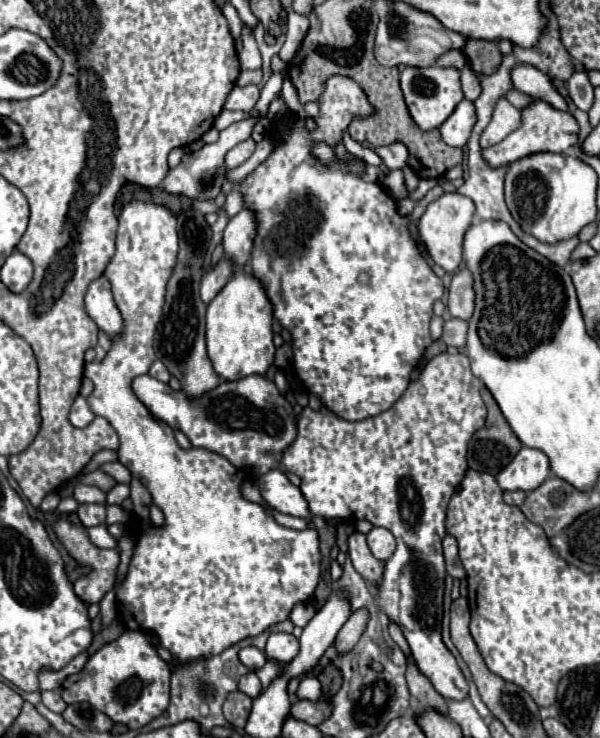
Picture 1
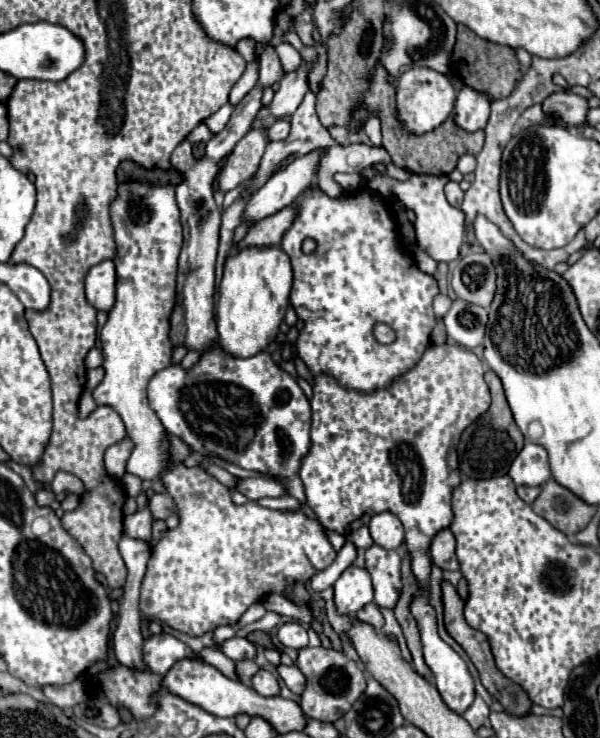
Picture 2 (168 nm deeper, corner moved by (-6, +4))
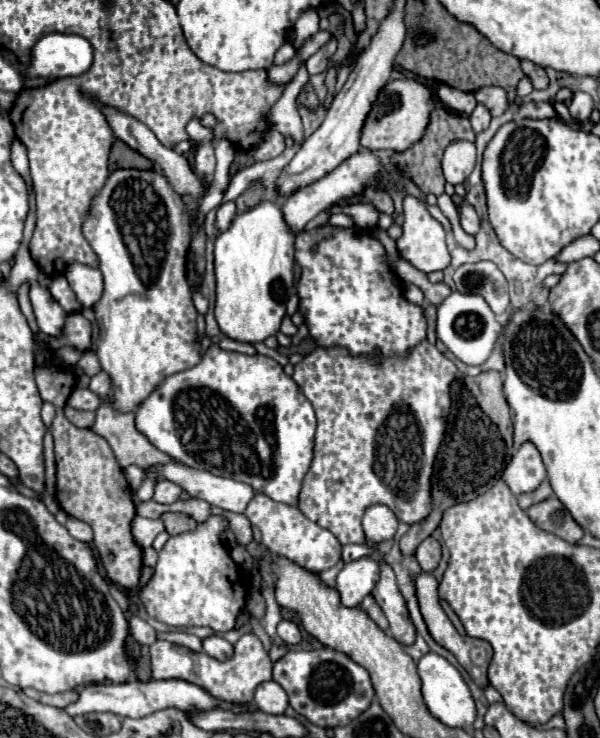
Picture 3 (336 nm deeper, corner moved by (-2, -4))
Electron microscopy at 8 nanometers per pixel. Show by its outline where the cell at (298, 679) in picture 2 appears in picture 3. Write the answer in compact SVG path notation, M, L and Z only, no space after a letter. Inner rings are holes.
M246 632L236 644L234 654L226 662L218 662L216 658L210 658L204 652L192 652L190 648L170 644L166 640L156 640L150 646L150 658L152 658L152 676L154 678L182 678L188 680L204 690L208 690L214 698L230 704L254 704L254 692L256 686L272 680L272 660L268 652L264 650L260 638L254 632Z

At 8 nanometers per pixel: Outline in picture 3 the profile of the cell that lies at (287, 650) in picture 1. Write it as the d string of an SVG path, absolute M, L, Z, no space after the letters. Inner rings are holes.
M282 620L278 624L278 636L288 644L288 646L294 646L302 640L302 634L300 634L300 628L294 620Z

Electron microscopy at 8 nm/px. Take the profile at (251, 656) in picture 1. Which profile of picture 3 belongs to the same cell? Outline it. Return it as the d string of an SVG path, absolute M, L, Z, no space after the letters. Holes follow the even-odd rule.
M216 634L202 640L202 650L216 660L226 660L228 656L232 656L232 644Z

